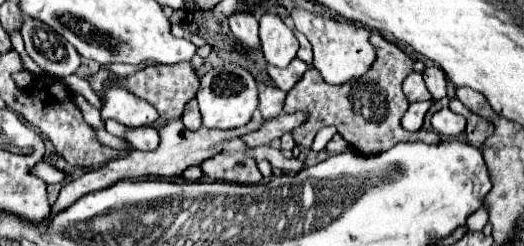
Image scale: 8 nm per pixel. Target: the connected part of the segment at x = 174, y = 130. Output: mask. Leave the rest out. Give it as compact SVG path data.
M180 119L166 123L160 129L160 145L154 151L130 151L126 157L118 157L108 161L106 165L92 169L88 173L84 173L82 177L70 181L68 185L62 187L56 203L52 205L52 215L68 209L72 203L76 203L76 199L80 199L82 195L88 195L92 191L100 191L106 187L112 187L114 183L122 181L122 179L136 179L136 177L180 177L182 171L190 165L198 165L204 159L216 155L216 151L222 151L222 147L232 139L232 131L220 131L220 129L198 129L198 131L190 131L186 129Z

